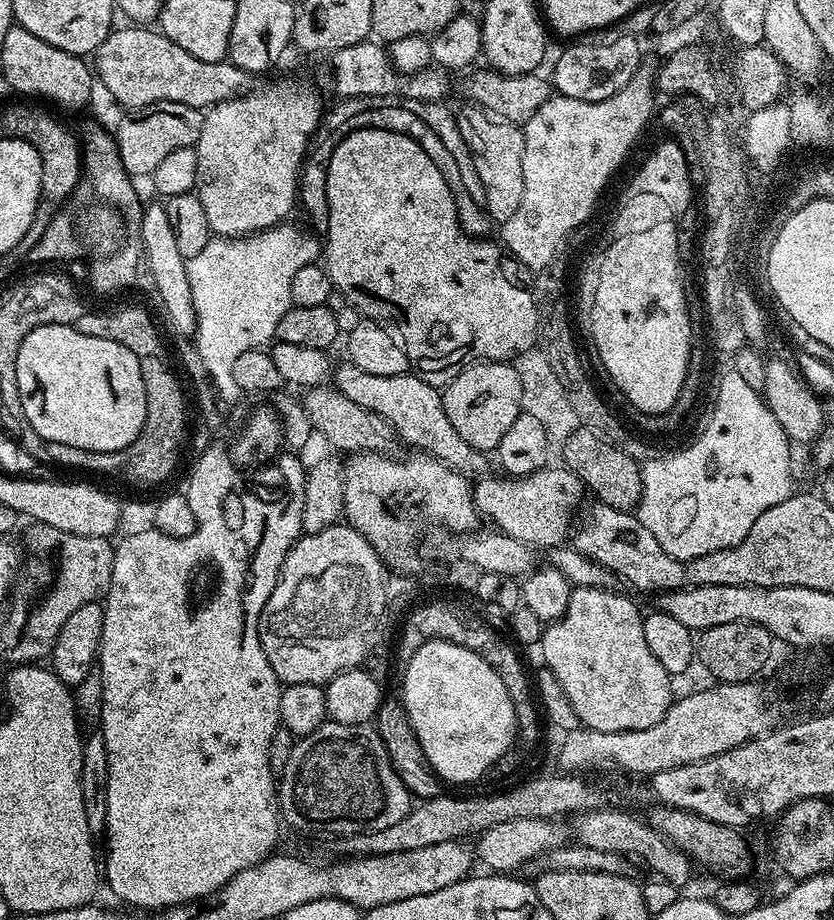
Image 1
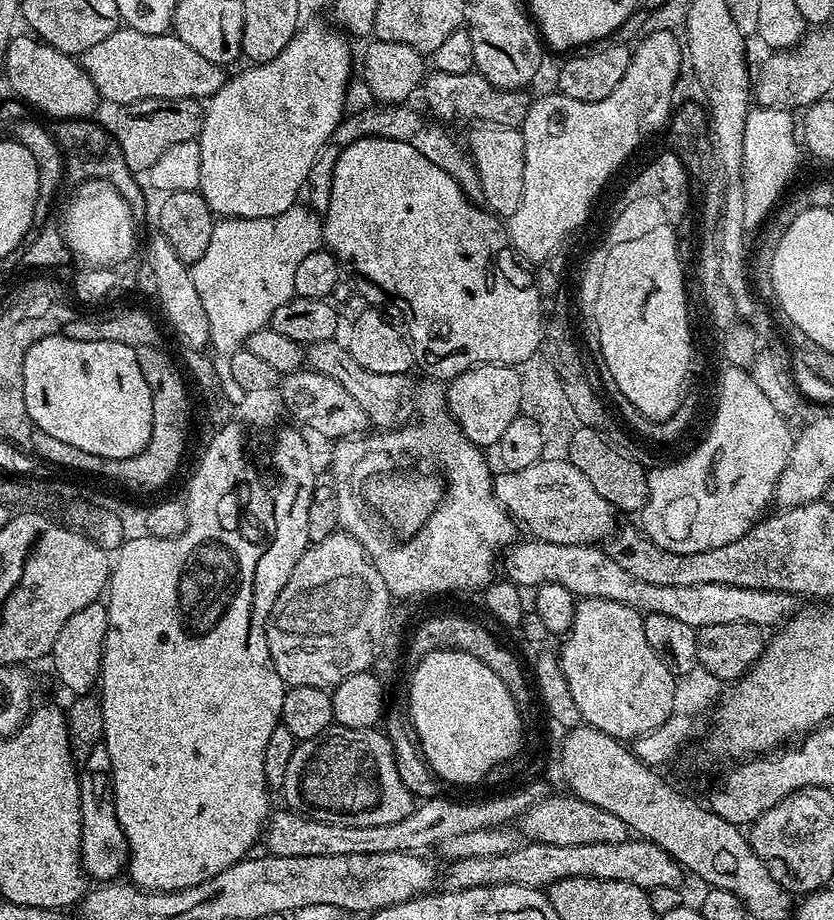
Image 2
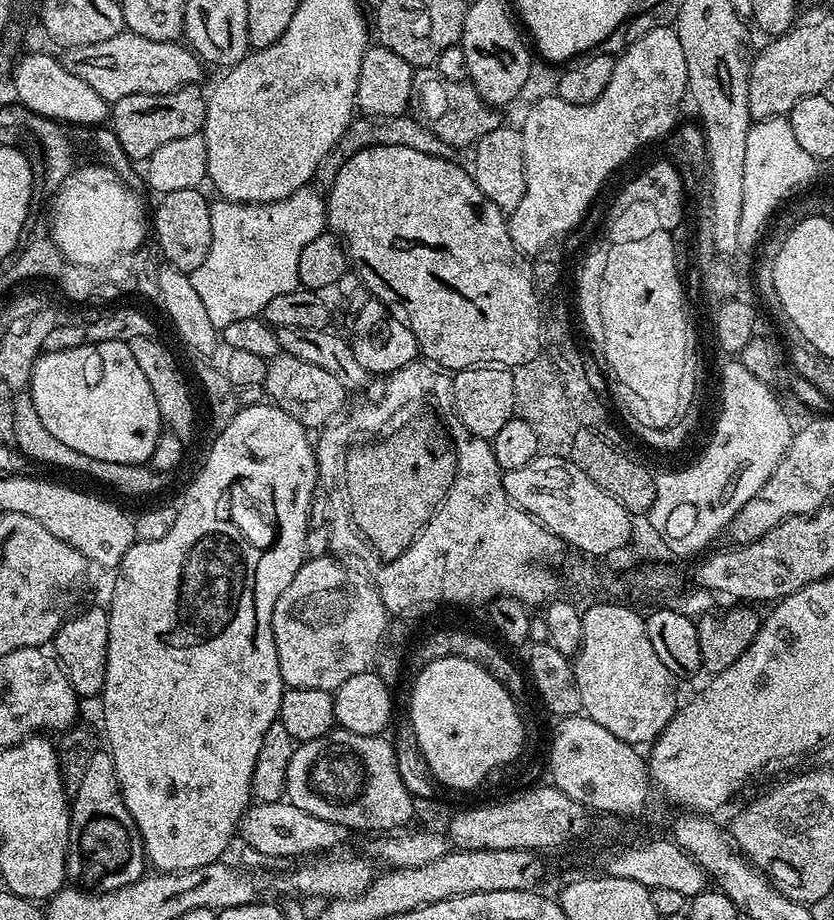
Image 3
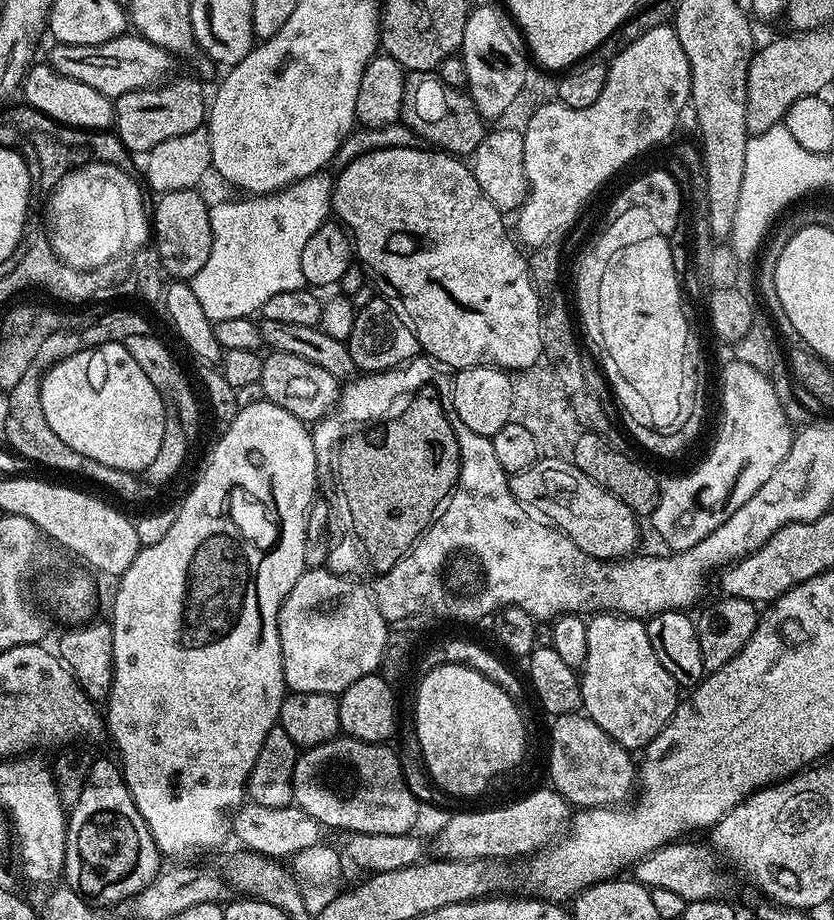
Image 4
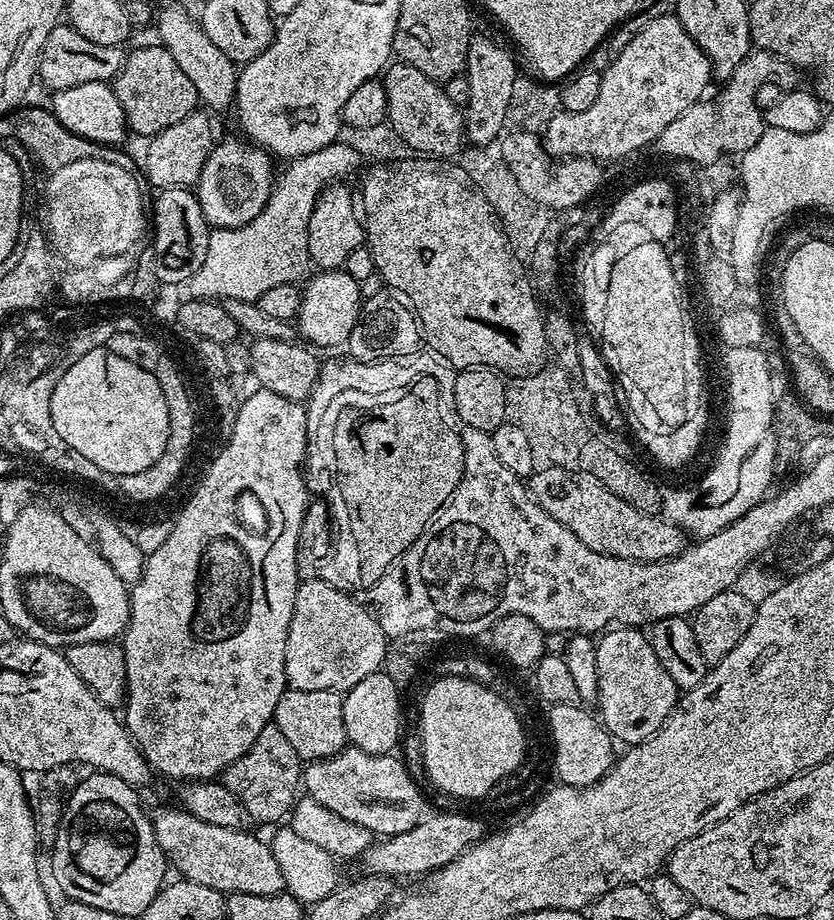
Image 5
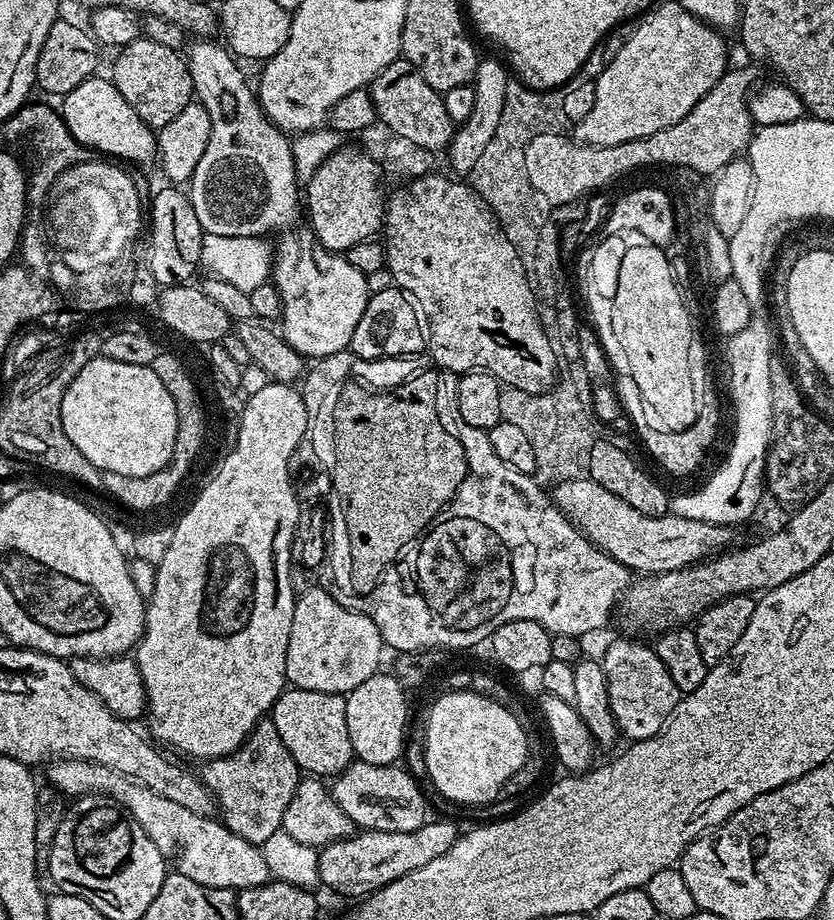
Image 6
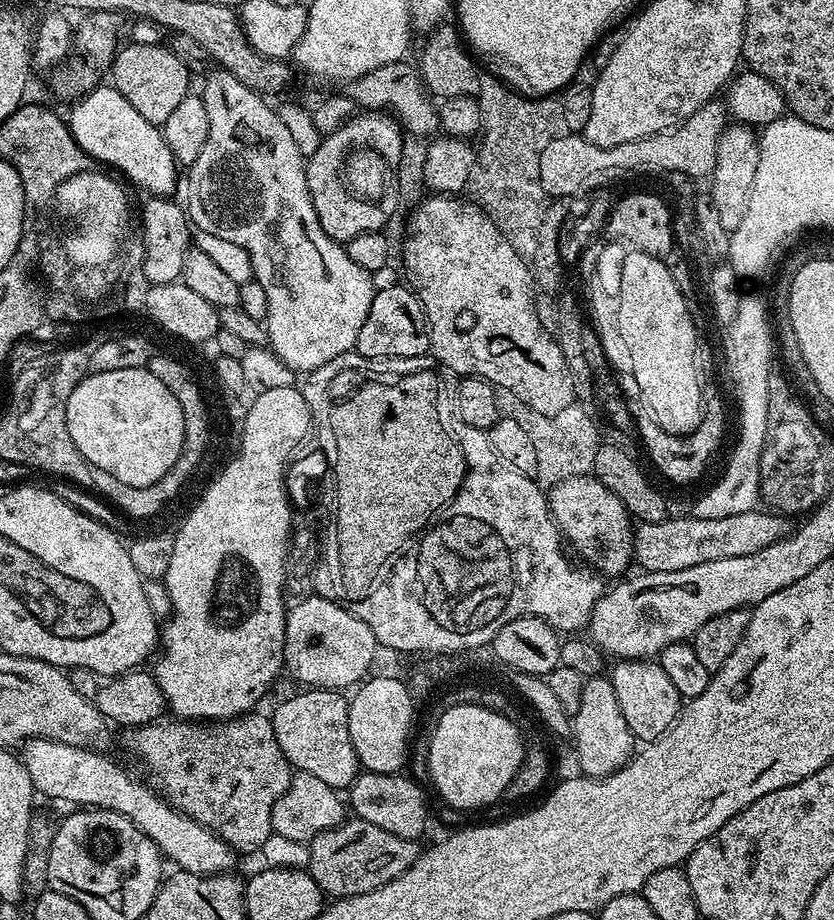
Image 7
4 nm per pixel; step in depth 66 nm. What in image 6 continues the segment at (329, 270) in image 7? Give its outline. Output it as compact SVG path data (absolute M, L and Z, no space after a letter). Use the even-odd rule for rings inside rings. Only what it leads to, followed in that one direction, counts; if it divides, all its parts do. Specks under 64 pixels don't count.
M200 38L186 52L195 99L203 104L206 114L210 114L210 142L206 142L206 151L198 166L194 166L191 180L187 181L188 201L194 206L194 214L198 214L204 233L267 237L268 232L284 232L280 236L280 245L277 243L274 248L270 277L280 295L279 331L285 342L305 358L338 354L351 345L354 330L362 319L362 310L368 305L368 278L350 266L347 255L323 248L315 232L307 227L288 232L295 226L300 208L302 210L302 192L296 189L298 181L292 140L268 121L253 85L252 88L248 85L243 70L236 65L237 57L223 43L216 42L212 38Z

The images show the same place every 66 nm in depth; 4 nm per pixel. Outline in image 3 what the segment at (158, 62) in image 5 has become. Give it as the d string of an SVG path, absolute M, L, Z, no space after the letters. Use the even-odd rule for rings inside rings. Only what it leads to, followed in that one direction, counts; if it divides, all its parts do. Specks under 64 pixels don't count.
M196 86L179 88L170 94L130 94L110 104L110 127L122 148L133 162L147 161L158 146L174 142L174 138L186 138L204 127L208 102L205 93Z

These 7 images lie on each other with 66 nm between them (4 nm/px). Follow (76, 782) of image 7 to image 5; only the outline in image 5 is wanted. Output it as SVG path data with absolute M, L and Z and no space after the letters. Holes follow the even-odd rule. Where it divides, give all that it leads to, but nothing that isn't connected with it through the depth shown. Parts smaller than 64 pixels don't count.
M175 807L153 811L150 819L161 850L183 879L225 894L241 892L273 896L285 891L282 870L278 870L278 862L274 862L274 854L265 841L263 844L258 837L240 828L210 826L191 816L183 807Z

